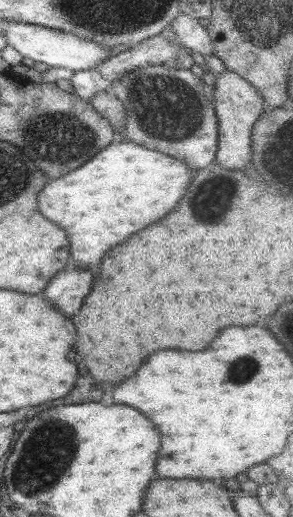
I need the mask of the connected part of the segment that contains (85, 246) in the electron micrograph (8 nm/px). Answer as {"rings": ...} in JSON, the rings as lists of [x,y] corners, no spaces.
{"rings":[[[113,140],[77,169],[49,181],[37,193],[37,211],[65,231],[74,265],[89,273],[93,265],[95,273],[109,247],[175,207],[191,179],[189,171],[191,169],[175,157],[126,140]]]}

